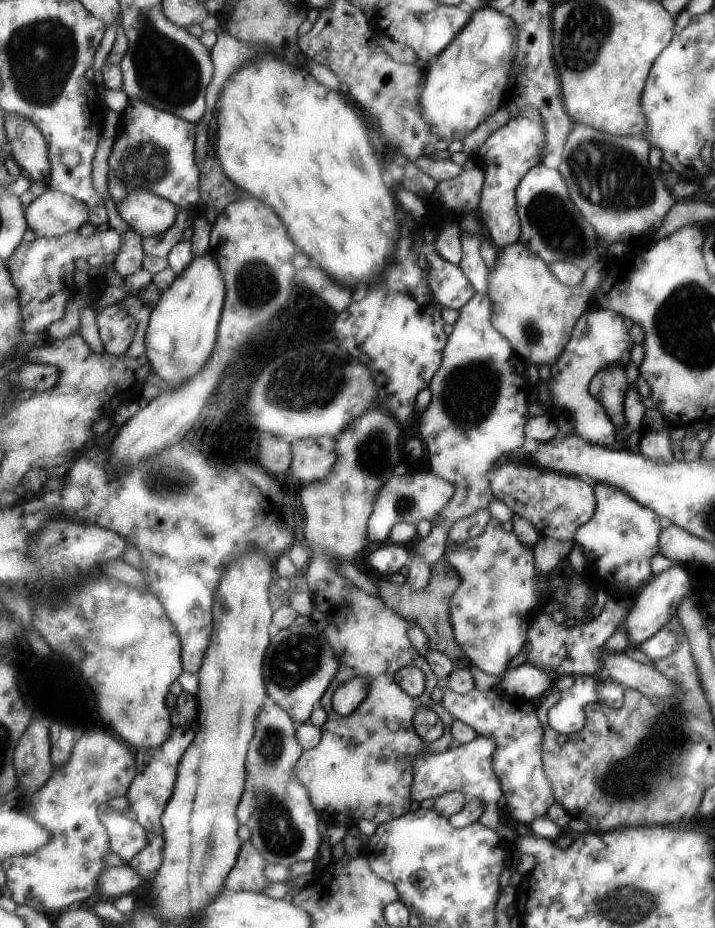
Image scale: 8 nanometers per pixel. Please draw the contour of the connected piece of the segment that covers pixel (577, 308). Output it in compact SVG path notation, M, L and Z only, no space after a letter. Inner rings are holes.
M520 240L497 251L488 288L494 304L493 324L511 341L515 352L527 365L533 364L538 368L547 364L551 367L565 352L579 319L592 309L594 292L612 266L599 260L586 270L582 283L570 287L559 280L543 257Z

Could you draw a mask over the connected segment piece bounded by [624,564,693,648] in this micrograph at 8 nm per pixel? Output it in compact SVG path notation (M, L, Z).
M673 564L671 568L655 576L654 580L639 592L639 596L624 622L630 642L629 648L641 647L677 616L683 597L691 594L690 567L693 566Z

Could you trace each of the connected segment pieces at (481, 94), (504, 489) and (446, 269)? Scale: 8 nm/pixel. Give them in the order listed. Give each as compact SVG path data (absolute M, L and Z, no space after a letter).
M482 8L473 11L467 26L453 39L441 55L431 64L426 72L424 91L422 92L423 114L434 126L439 139L453 138L462 140L475 130L481 122L493 116L502 106L502 96L509 86L514 64L520 51L518 24L511 15L494 8Z
M526 448L511 451L499 457L493 463L491 478L490 483L496 498L506 503L513 514L527 517L539 529L542 536L559 539L560 541L574 541L576 532L593 518L598 507L596 488L591 484L591 481L553 467L540 465L531 454L531 450Z
M433 250L433 252L429 254L428 264L431 264L431 270L429 269L428 271L430 287L435 293L435 298L437 298L444 307L459 311L460 308L463 308L463 306L473 298L475 292L474 286L459 265L449 262L444 256L441 256L437 250Z

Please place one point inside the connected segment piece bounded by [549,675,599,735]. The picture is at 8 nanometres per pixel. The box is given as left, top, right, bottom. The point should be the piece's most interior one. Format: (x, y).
(569, 716)

